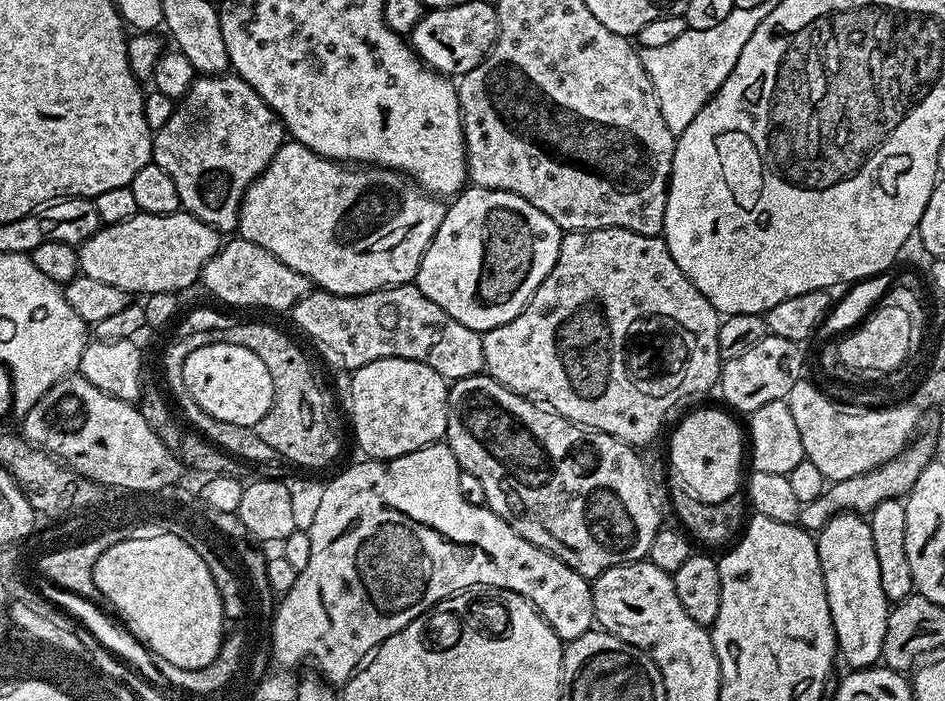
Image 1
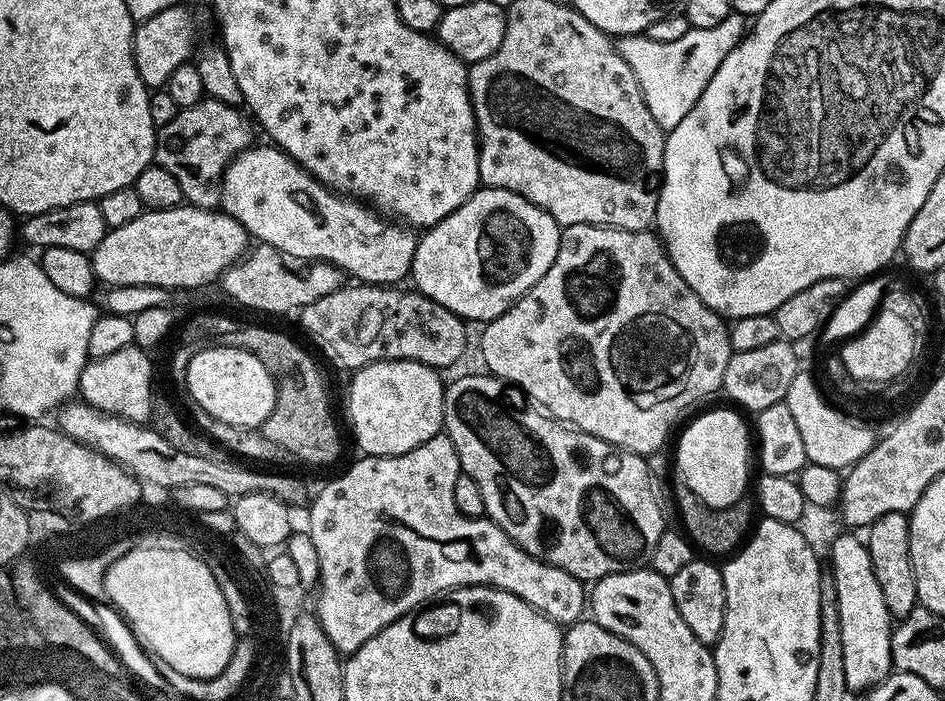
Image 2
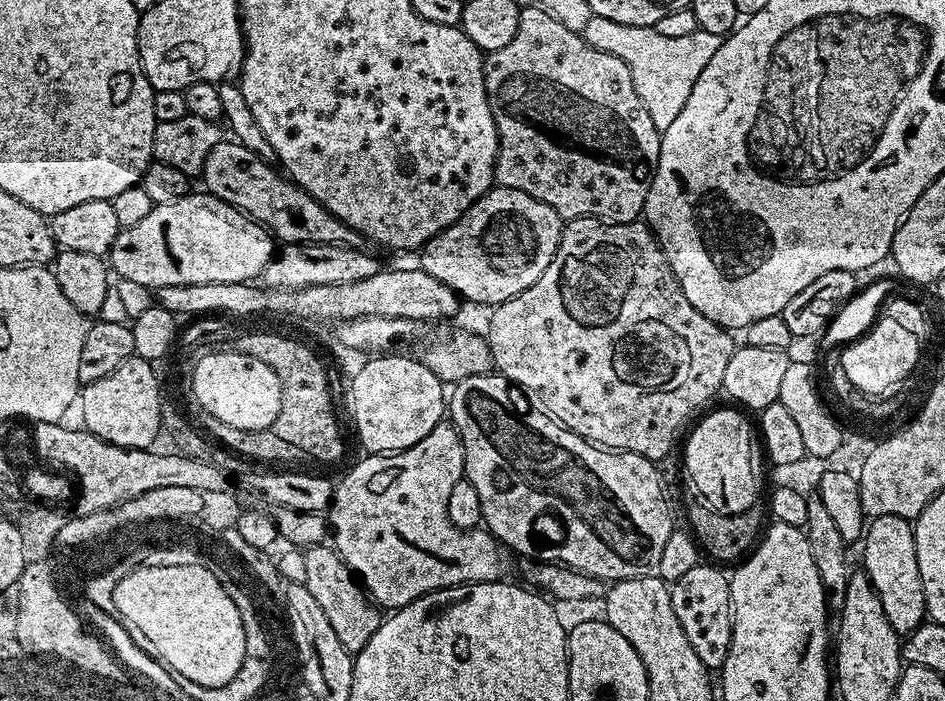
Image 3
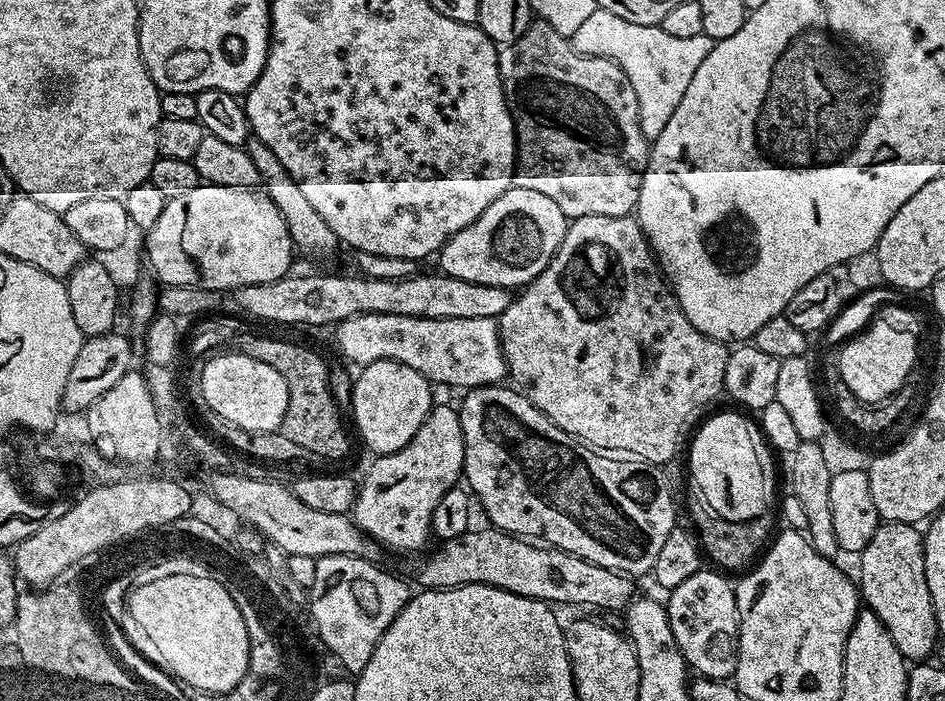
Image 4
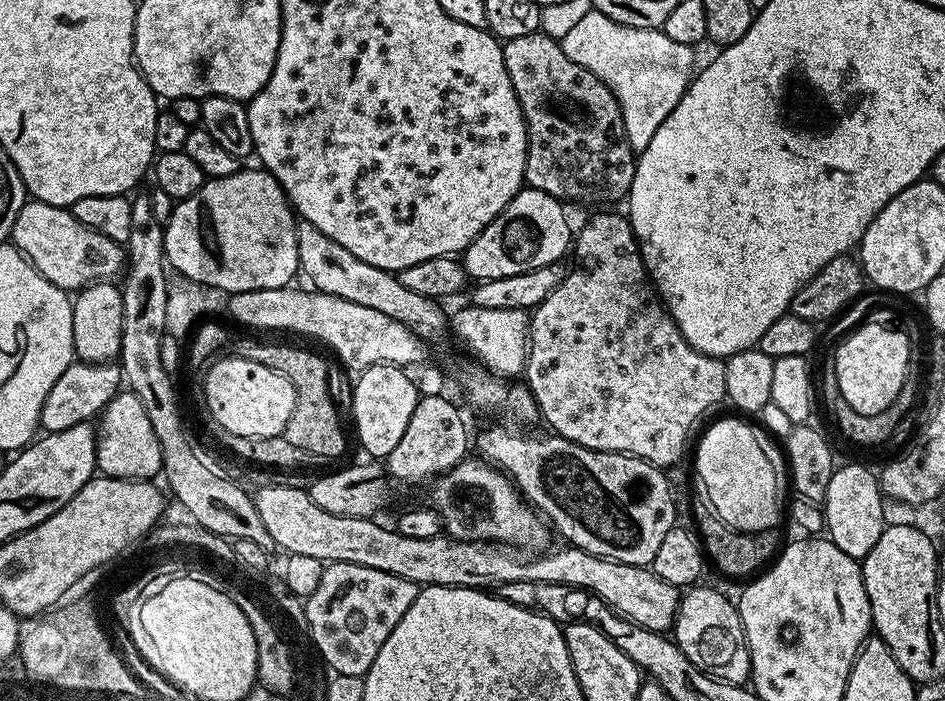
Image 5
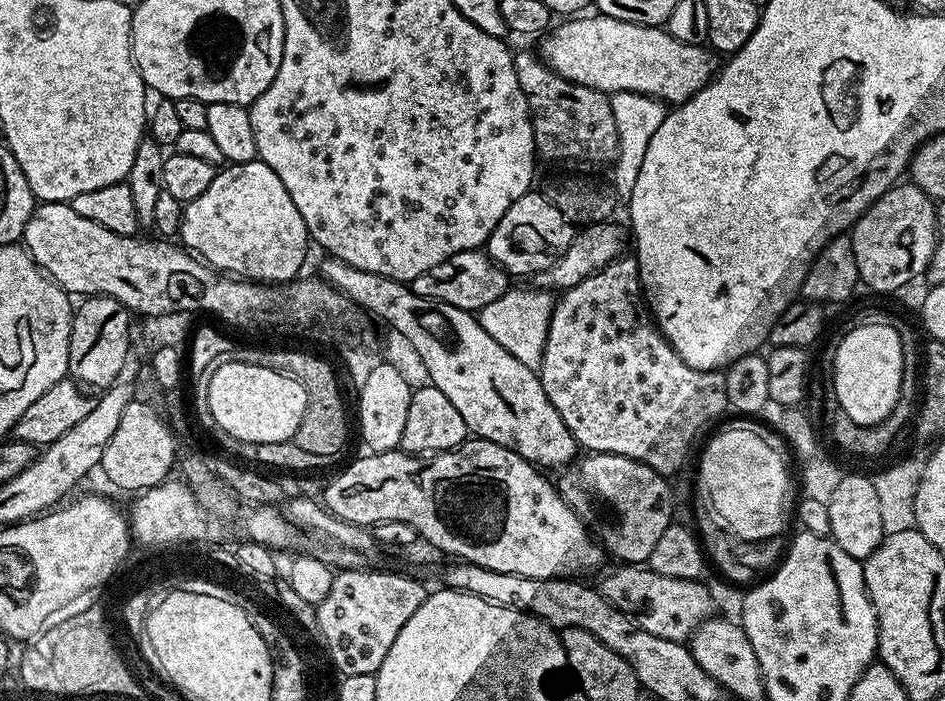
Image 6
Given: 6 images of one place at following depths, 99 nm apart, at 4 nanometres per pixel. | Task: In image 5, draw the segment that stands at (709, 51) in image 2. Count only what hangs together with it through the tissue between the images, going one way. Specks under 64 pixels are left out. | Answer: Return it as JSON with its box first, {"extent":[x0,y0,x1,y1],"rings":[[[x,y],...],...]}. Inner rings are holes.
{"extent":[559,10,696,154],"rings":[[[591,10],[588,14],[579,19],[579,23],[577,23],[575,27],[572,27],[571,31],[567,31],[566,36],[560,38],[559,41],[562,54],[566,54],[566,58],[578,62],[578,66],[582,66],[586,70],[593,72],[596,76],[599,76],[600,79],[604,81],[605,86],[616,96],[616,100],[622,110],[624,125],[626,126],[626,138],[630,142],[632,151],[637,154],[645,152],[650,146],[650,138],[654,138],[654,134],[658,134],[658,126],[662,126],[662,122],[666,122],[666,118],[672,113],[674,106],[678,106],[678,102],[684,96],[684,91],[687,90],[689,84],[692,83],[692,77],[694,75],[692,63],[696,60],[695,54],[692,53],[695,52],[693,45],[673,42],[672,39],[666,38],[666,34],[660,28],[631,28],[625,24],[619,24],[614,18],[610,18],[606,14],[595,10]]]}

